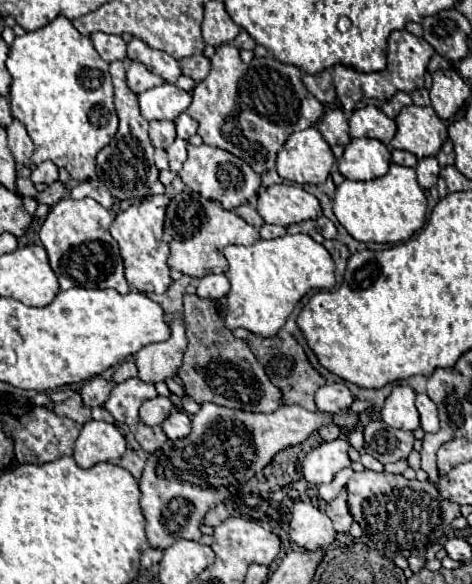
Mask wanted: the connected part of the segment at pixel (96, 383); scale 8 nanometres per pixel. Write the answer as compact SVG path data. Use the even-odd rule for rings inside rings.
M93 377L81 387L81 397L85 407L101 407L109 399L111 393L111 381L105 381L101 377Z

